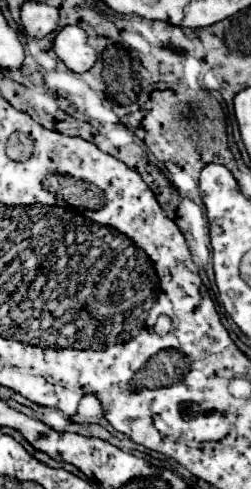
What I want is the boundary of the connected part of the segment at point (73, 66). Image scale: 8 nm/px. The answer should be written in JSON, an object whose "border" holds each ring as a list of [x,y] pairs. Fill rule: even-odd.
{"border":[[[71,25],[63,27],[57,33],[53,41],[53,51],[73,73],[89,71],[97,59],[95,49],[89,45],[85,31],[81,27],[71,27]]]}

